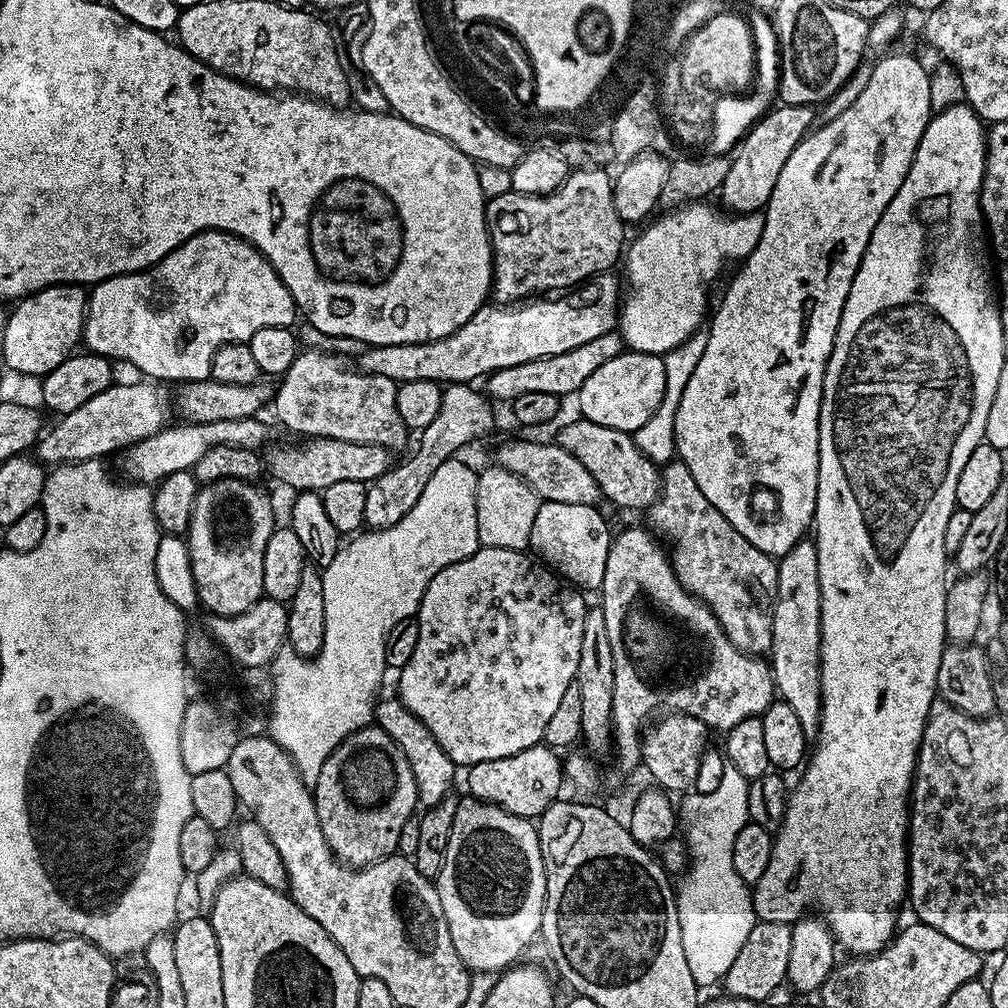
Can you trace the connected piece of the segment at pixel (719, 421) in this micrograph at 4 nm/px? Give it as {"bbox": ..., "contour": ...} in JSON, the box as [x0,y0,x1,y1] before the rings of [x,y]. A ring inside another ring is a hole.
{"bbox":[674,56,934,558],"contour":[[[888,56],[880,60],[872,68],[864,89],[833,118],[829,124],[821,123],[815,130],[801,140],[800,145],[786,158],[786,166],[782,166],[782,174],[778,174],[778,182],[774,182],[774,190],[768,199],[768,207],[763,209],[764,229],[762,238],[758,238],[758,246],[742,261],[736,277],[728,284],[720,305],[715,305],[707,325],[708,341],[702,358],[695,366],[686,388],[682,391],[681,401],[674,418],[674,438],[676,439],[675,455],[694,474],[694,482],[698,482],[698,490],[710,498],[710,502],[758,550],[766,555],[779,558],[785,556],[799,540],[805,539],[804,532],[813,527],[816,514],[816,495],[818,494],[818,466],[820,465],[820,403],[824,389],[824,375],[828,359],[834,346],[834,338],[838,330],[838,322],[842,318],[842,310],[846,306],[846,298],[850,294],[850,286],[854,282],[854,274],[860,268],[866,246],[874,234],[874,226],[878,226],[878,218],[890,206],[894,194],[898,194],[898,186],[906,178],[910,166],[914,162],[914,154],[918,150],[918,142],[922,142],[922,134],[929,120],[934,115],[930,102],[930,72],[923,68],[912,56]],[[760,491],[768,492],[768,516],[763,516],[764,508],[760,505]]]}

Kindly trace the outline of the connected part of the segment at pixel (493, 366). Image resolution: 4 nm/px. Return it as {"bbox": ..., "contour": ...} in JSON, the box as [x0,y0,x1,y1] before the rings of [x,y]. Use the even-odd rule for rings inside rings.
{"bbox":[358,271,622,386],"contour":[[[611,271],[602,272],[598,276],[593,276],[591,280],[565,291],[563,294],[557,295],[555,298],[528,298],[523,302],[512,302],[505,306],[500,302],[485,302],[474,315],[470,318],[470,322],[466,322],[458,330],[454,330],[454,334],[450,334],[441,340],[431,340],[425,344],[378,344],[369,346],[365,353],[358,358],[359,371],[370,374],[371,376],[381,376],[382,378],[390,378],[396,381],[397,385],[405,384],[406,382],[422,382],[423,380],[435,380],[443,382],[448,386],[464,386],[469,382],[476,382],[481,378],[487,378],[493,372],[498,370],[506,370],[510,366],[518,366],[522,362],[534,362],[534,358],[550,358],[554,354],[566,354],[566,350],[575,350],[578,346],[583,346],[585,342],[591,342],[593,338],[602,338],[602,334],[613,331],[618,324],[618,309],[622,303],[622,280],[619,275],[613,274]]]}

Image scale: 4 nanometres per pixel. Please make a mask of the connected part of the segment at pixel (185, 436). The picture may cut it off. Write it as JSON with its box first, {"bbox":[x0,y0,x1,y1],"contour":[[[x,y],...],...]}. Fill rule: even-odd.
{"bbox":[120,416,268,486],"contour":[[[251,416],[226,422],[179,423],[166,426],[158,434],[123,449],[124,461],[121,462],[120,468],[128,475],[125,477],[129,481],[152,486],[170,474],[195,469],[198,458],[202,458],[202,454],[206,454],[206,450],[210,450],[214,446],[238,446],[239,448],[260,450],[260,447],[268,440],[267,426],[260,421],[260,418]]]}

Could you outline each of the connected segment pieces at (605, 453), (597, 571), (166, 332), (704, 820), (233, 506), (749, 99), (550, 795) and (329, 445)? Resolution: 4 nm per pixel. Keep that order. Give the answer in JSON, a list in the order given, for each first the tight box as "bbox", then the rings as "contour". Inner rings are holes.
[{"bbox":[554,419,662,510],"contour":[[[575,419],[562,425],[554,440],[566,454],[574,454],[574,458],[590,470],[594,482],[598,482],[601,497],[620,508],[646,510],[652,505],[660,496],[662,472],[656,463],[642,454],[633,437],[622,430],[610,430],[610,426],[598,426],[598,422]]]},{"bbox":[528,500,614,590],"contour":[[[546,500],[538,514],[534,514],[534,530],[530,530],[528,548],[553,572],[581,590],[600,590],[604,586],[606,558],[614,536],[611,531],[608,533],[608,524],[600,510],[591,504],[578,506],[574,502]]]},{"bbox":[82,232,298,382],"contour":[[[198,232],[195,236],[191,236],[186,242],[182,242],[180,248],[176,248],[170,254],[166,254],[166,258],[162,258],[156,264],[153,264],[151,268],[145,268],[143,272],[129,272],[122,276],[111,276],[109,280],[102,280],[99,284],[95,285],[87,293],[88,297],[88,309],[84,312],[84,335],[82,337],[82,344],[89,353],[95,354],[97,356],[107,356],[109,360],[113,362],[119,362],[119,360],[125,360],[128,364],[133,364],[138,371],[141,372],[141,377],[151,378],[156,382],[165,382],[164,380],[176,380],[175,382],[191,382],[194,380],[207,380],[210,377],[210,366],[214,362],[214,354],[220,347],[224,344],[242,344],[247,342],[250,337],[255,334],[258,330],[263,330],[266,326],[282,326],[283,328],[292,328],[293,325],[297,323],[298,320],[298,309],[295,302],[292,301],[292,295],[290,290],[282,282],[282,278],[278,278],[278,274],[274,270],[274,266],[268,264],[267,258],[258,251],[253,244],[246,243],[245,240],[241,240],[238,236],[231,236],[229,232]]]},{"bbox":[676,766,758,986],"contour":[[[728,766],[721,774],[716,788],[709,792],[695,792],[685,795],[681,799],[685,800],[678,804],[678,820],[682,825],[682,839],[688,845],[690,863],[683,873],[684,881],[678,884],[676,909],[682,930],[682,950],[686,950],[686,963],[690,966],[690,974],[694,974],[694,982],[698,986],[719,985],[730,966],[734,966],[734,958],[738,958],[742,942],[750,938],[750,930],[758,923],[749,885],[745,884],[742,878],[738,878],[738,870],[734,870],[734,838],[738,838],[738,830],[742,830],[742,826],[749,823],[746,806],[748,781],[742,774],[738,774],[738,770]]]},{"bbox":[186,480,278,616],"contour":[[[213,480],[211,482],[205,483],[203,487],[197,491],[196,497],[194,498],[194,506],[192,507],[192,513],[190,514],[190,522],[188,523],[188,530],[186,533],[186,541],[188,543],[189,548],[189,556],[190,556],[190,567],[193,570],[193,578],[194,582],[197,584],[197,598],[199,603],[203,605],[205,608],[208,607],[207,610],[209,613],[218,615],[218,616],[233,616],[234,614],[242,614],[247,608],[250,606],[254,606],[262,597],[264,596],[264,587],[262,586],[262,554],[266,550],[266,542],[270,542],[270,534],[272,531],[278,527],[278,520],[276,520],[276,512],[272,509],[272,500],[267,496],[266,493],[263,492],[260,488],[255,488],[257,485],[255,483],[246,481],[246,480]]]},{"bbox":[706,12,780,154],"contour":[[[760,12],[747,13],[748,29],[752,32],[754,49],[754,83],[743,94],[724,94],[715,101],[712,109],[712,134],[706,148],[712,154],[728,154],[739,145],[749,128],[773,107],[778,96],[778,69],[780,54],[776,43],[776,30],[771,19]]]},{"bbox":[467,743,566,818],"contour":[[[538,743],[518,754],[510,754],[510,758],[473,764],[467,769],[468,788],[472,791],[469,793],[477,800],[496,804],[515,816],[538,818],[561,795],[560,783],[563,785],[566,780],[561,757],[556,756],[559,755],[553,749]]]},{"bbox":[266,436,394,493],"contour":[[[329,436],[308,438],[303,443],[301,448],[296,444],[284,444],[268,460],[266,458],[273,476],[286,487],[296,488],[297,493],[323,493],[324,489],[334,486],[334,482],[362,482],[369,485],[386,474],[394,464],[393,453],[382,446],[332,440]]]}]

